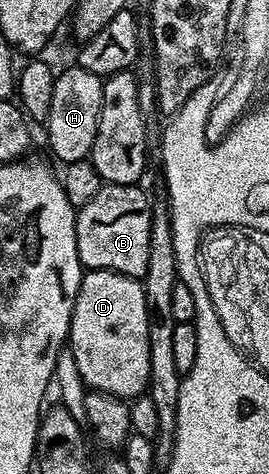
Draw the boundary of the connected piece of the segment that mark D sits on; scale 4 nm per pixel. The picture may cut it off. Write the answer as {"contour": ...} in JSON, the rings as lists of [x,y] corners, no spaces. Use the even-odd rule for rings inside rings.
{"contour":[[[88,270],[83,276],[71,318],[69,348],[81,377],[92,391],[104,391],[125,400],[138,399],[149,381],[149,317],[143,284],[116,271]]]}

